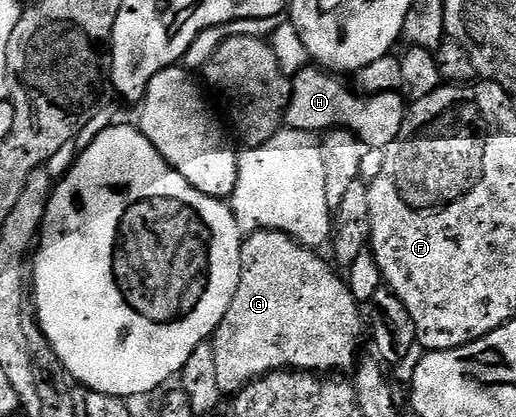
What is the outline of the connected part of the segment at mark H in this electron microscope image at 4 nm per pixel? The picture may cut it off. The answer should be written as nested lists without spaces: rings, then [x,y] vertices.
[[[308,65],[297,71],[290,81],[285,126],[292,131],[311,133],[325,133],[335,128],[350,131],[360,137],[368,149],[385,149],[392,145],[406,120],[407,100],[398,91],[385,91],[379,95],[350,92],[338,79],[341,78],[317,65]]]

